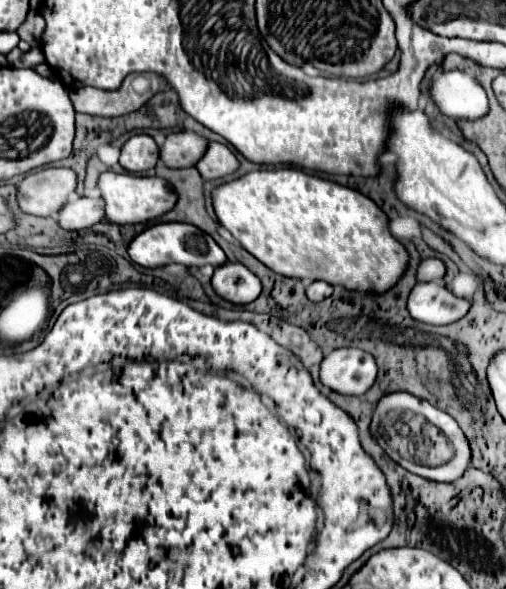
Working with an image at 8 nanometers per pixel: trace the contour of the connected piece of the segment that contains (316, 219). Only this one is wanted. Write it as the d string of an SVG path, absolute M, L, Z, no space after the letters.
M295 168L257 170L233 182L221 184L213 192L213 206L219 222L243 244L247 252L251 252L273 272L289 278L329 280L331 286L383 294L401 280L409 266L409 252L399 240L393 238L389 232L387 214L371 198Z

